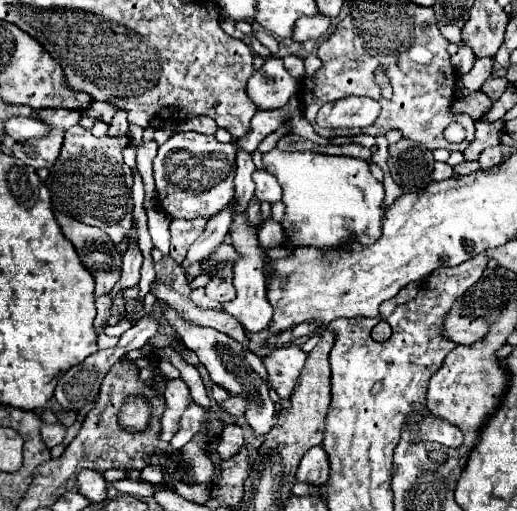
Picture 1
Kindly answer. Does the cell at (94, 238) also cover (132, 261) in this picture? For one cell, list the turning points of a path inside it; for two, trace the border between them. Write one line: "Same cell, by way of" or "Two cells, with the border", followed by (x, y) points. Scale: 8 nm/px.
Two cells, with the border (110, 293), (112, 291), (112, 288), (114, 288), (116, 282), (118, 282), (121, 276), (121, 267), (123, 260), (122, 250)

